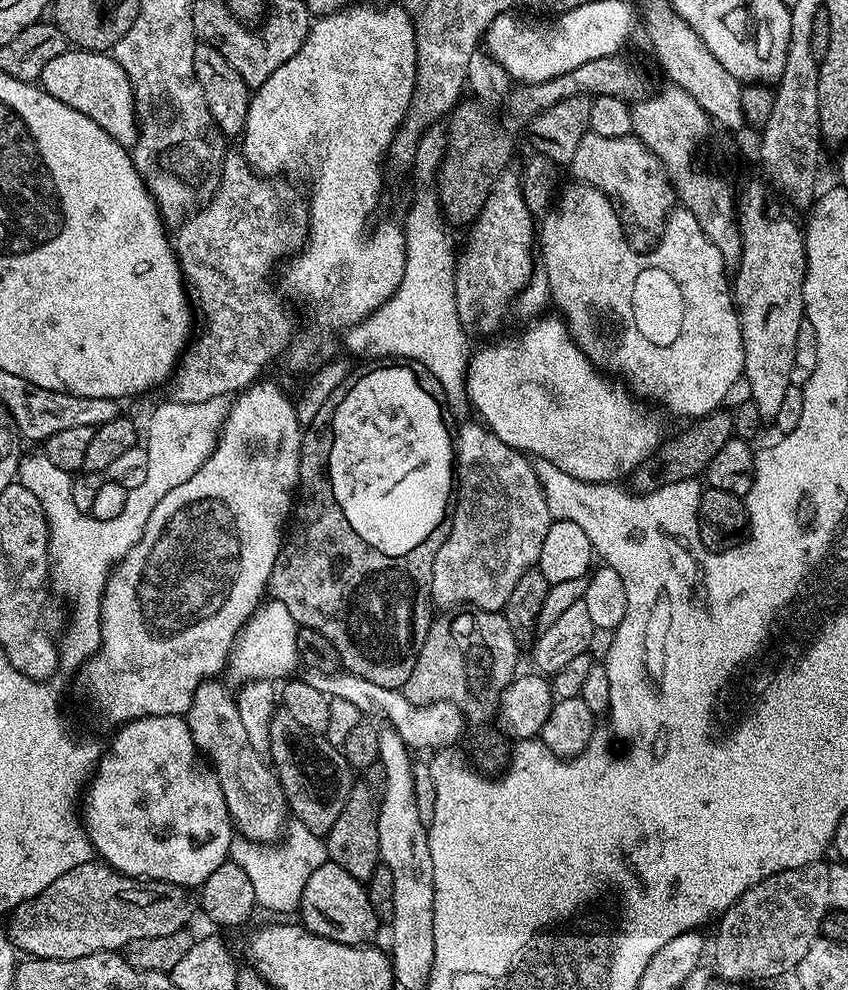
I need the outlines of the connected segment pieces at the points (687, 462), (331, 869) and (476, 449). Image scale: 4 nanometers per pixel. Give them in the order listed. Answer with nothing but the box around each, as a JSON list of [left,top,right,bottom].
[[630,410,733,494],[298,859,382,946],[432,423,554,612]]

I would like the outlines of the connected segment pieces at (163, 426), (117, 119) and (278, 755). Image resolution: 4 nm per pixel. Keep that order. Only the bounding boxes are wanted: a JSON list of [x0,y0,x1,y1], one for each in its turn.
[[18,396,230,673],[38,50,136,150],[270,710,354,837]]

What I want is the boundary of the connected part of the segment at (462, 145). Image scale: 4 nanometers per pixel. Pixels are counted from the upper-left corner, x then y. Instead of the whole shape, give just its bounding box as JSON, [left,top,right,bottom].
[436,98,512,226]

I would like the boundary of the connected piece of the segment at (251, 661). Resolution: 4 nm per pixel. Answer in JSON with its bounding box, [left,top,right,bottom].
[226,598,298,682]

